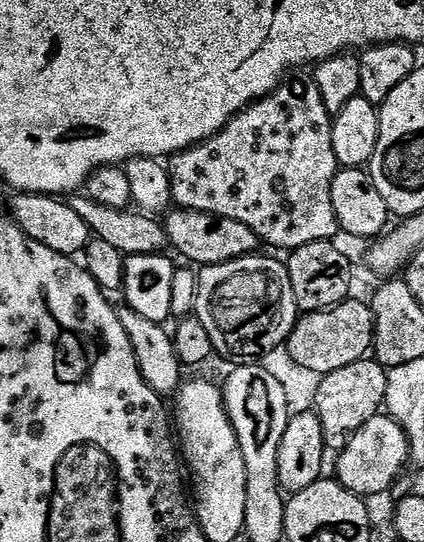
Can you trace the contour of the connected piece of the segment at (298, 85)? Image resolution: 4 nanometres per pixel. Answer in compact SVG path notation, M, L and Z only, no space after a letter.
M314 79L290 80L280 84L275 91L263 97L262 100L256 100L254 104L241 109L217 134L202 140L199 144L194 144L192 148L186 148L184 152L175 153L169 160L174 203L180 209L204 212L221 218L233 218L233 222L241 222L241 226L249 226L249 230L253 230L253 234L258 236L264 245L272 244L275 248L287 248L286 250L309 246L309 242L334 241L340 235L337 214L333 214L333 178L340 169L337 158L333 154L333 134L331 133L333 116L325 110L325 102L321 102L321 90L317 90Z

